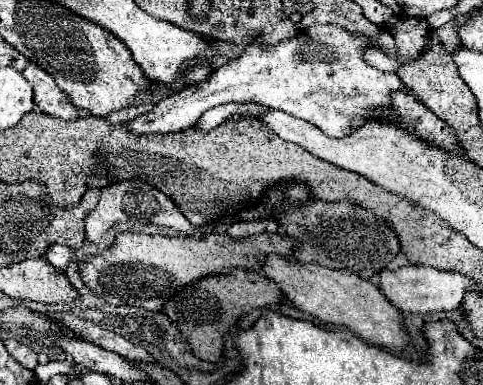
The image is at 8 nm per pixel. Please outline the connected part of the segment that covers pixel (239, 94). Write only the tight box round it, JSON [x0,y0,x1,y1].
[125,25,401,137]

